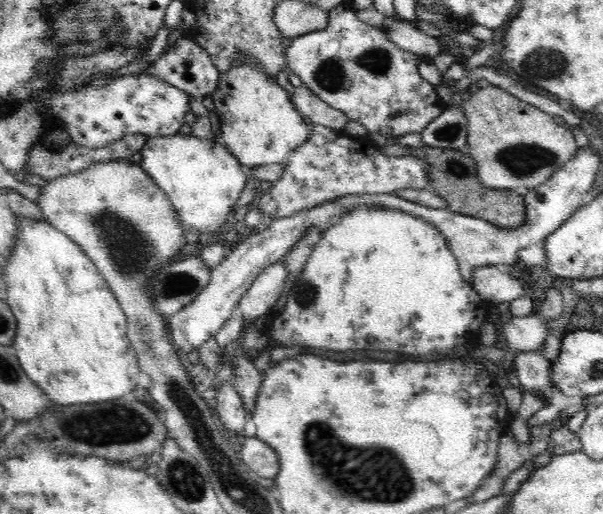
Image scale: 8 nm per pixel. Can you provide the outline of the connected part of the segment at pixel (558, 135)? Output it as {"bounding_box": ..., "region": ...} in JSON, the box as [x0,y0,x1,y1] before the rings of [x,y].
{"bounding_box":[463,84,579,192],"region":[[[493,84],[484,89],[473,88],[463,111],[468,121],[467,154],[475,161],[478,179],[487,188],[521,192],[539,188],[558,168],[569,162],[579,148],[569,127],[559,126],[551,114]]]}

